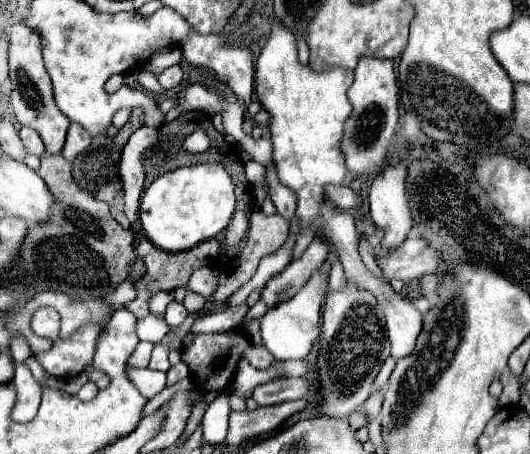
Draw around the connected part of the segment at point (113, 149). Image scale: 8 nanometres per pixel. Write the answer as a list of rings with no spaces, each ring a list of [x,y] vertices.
[[[136,108],[136,110],[132,110],[128,122],[118,130],[116,136],[96,136],[96,138],[92,140],[92,144],[88,146],[88,150],[84,150],[80,156],[76,156],[76,160],[74,160],[74,164],[72,164],[72,176],[74,176],[76,184],[78,184],[82,190],[90,192],[94,198],[106,202],[106,204],[110,206],[112,216],[114,216],[124,228],[130,228],[130,222],[128,222],[128,218],[126,218],[126,214],[124,214],[124,210],[122,210],[122,206],[124,206],[124,192],[122,192],[122,182],[120,182],[120,176],[118,176],[118,162],[120,162],[120,152],[122,152],[122,148],[126,146],[128,138],[130,138],[132,132],[138,130],[140,126],[144,126],[144,114],[142,114],[140,108]]]

